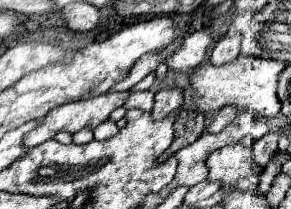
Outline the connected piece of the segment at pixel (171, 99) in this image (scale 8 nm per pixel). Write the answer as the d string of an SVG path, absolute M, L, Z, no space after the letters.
M177 88L159 90L155 94L155 106L151 110L151 118L153 120L163 120L171 112L175 112L177 108L181 108L181 104L183 104L183 92L181 90L177 90Z

